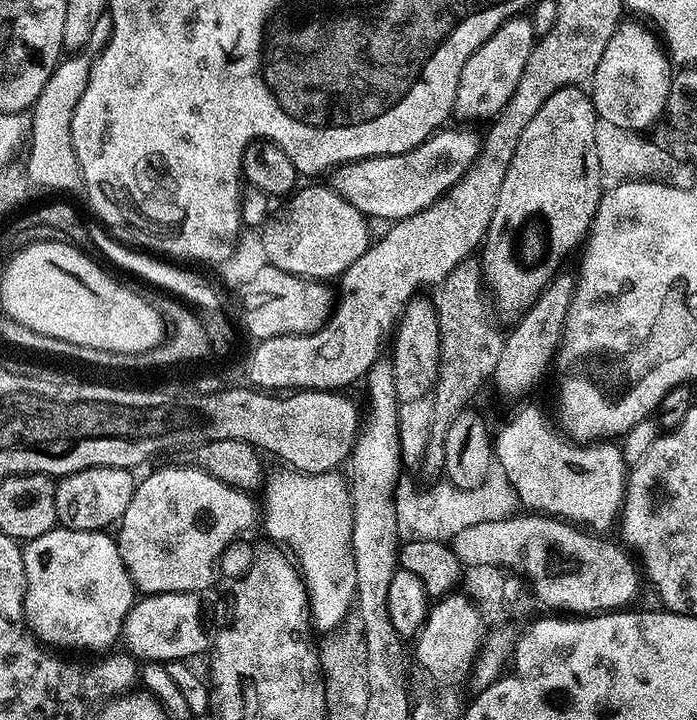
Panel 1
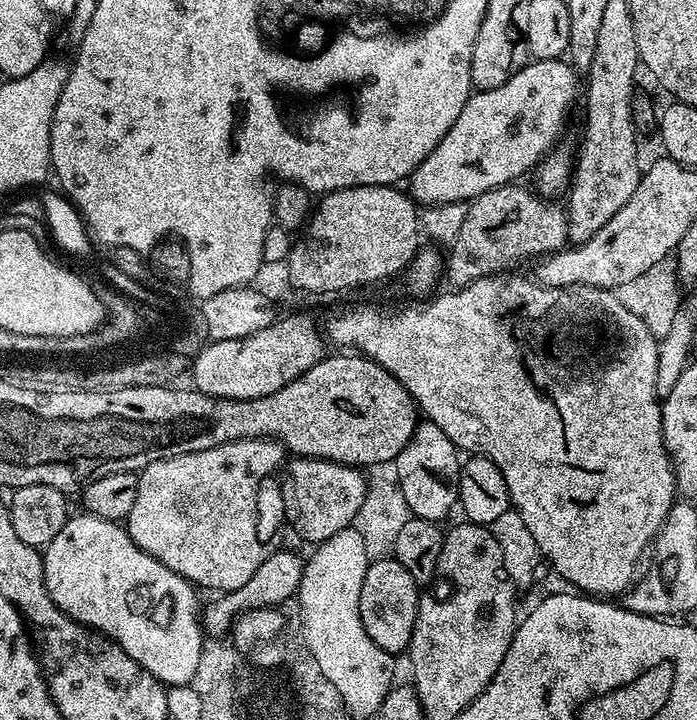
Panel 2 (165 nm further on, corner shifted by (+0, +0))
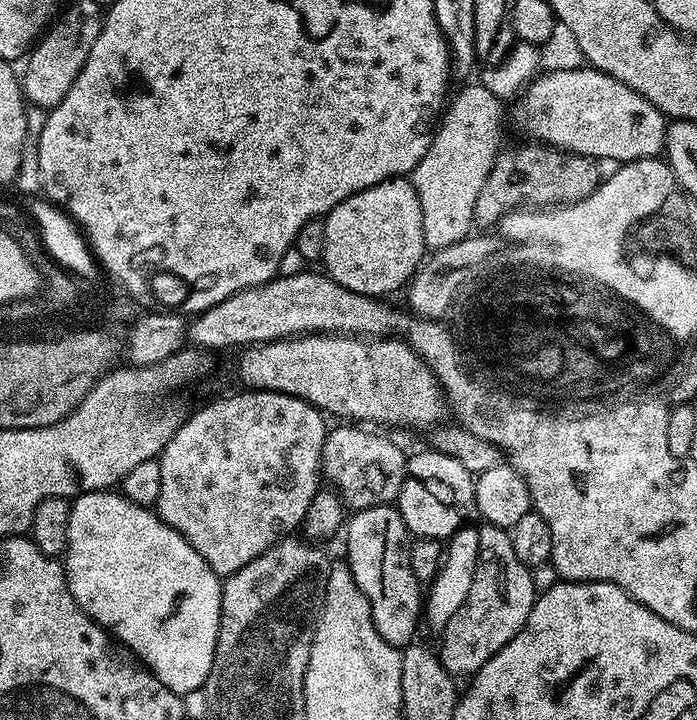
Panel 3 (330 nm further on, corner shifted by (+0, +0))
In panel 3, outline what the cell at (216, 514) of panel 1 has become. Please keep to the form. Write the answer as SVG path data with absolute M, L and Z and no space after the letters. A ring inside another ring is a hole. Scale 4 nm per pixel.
M267 390L239 391L233 396L224 396L221 400L212 400L205 408L200 408L197 412L193 411L184 421L182 427L176 431L174 438L170 438L170 442L158 457L162 466L162 494L158 494L158 502L154 505L156 515L161 520L165 520L174 530L178 530L178 534L182 534L182 538L186 538L186 542L190 542L190 546L194 546L194 550L198 550L198 554L202 554L202 558L221 578L230 577L238 570L242 570L242 566L246 566L246 562L254 562L254 558L258 558L258 554L262 554L277 540L281 539L282 533L295 533L303 525L306 510L309 510L311 500L316 492L322 488L320 459L322 458L324 439L328 437L330 431L329 425L324 425L325 413L321 409L315 408L313 404L308 404L296 396L287 396L284 392Z

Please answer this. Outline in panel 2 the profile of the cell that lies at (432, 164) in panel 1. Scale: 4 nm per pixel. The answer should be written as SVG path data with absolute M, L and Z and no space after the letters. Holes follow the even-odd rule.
M563 59L532 60L510 82L489 92L473 91L446 138L408 177L408 195L420 206L471 202L491 188L529 175L559 145L564 119L576 100L576 81L578 75Z

